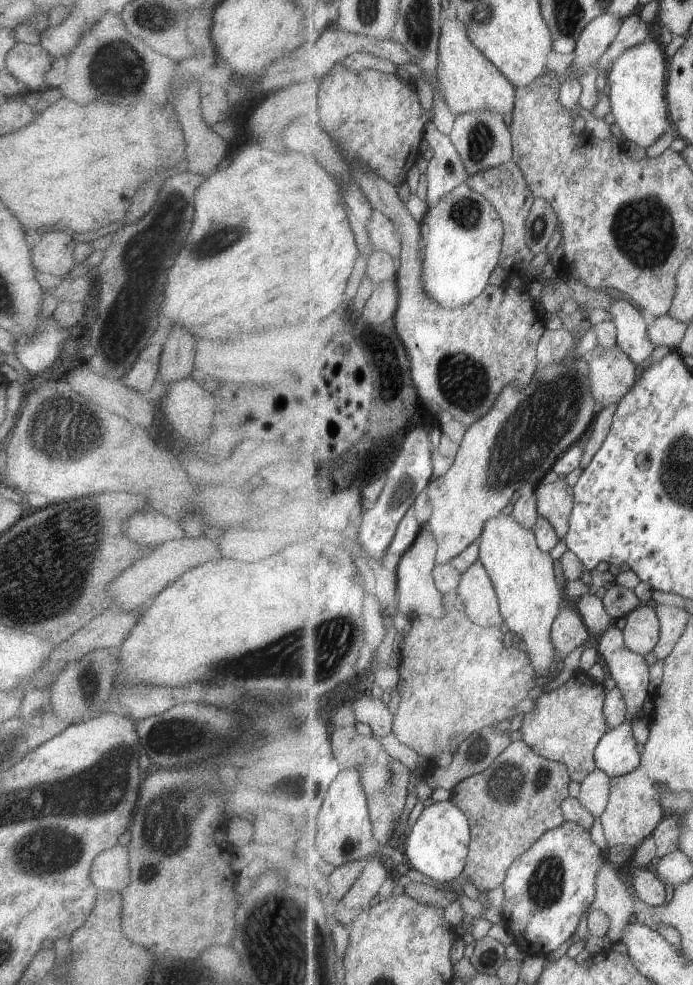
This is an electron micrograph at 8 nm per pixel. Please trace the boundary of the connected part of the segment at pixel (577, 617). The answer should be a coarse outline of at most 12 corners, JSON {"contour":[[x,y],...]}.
{"contour":[[578,609],[558,614],[552,626],[560,665],[589,631]]}

